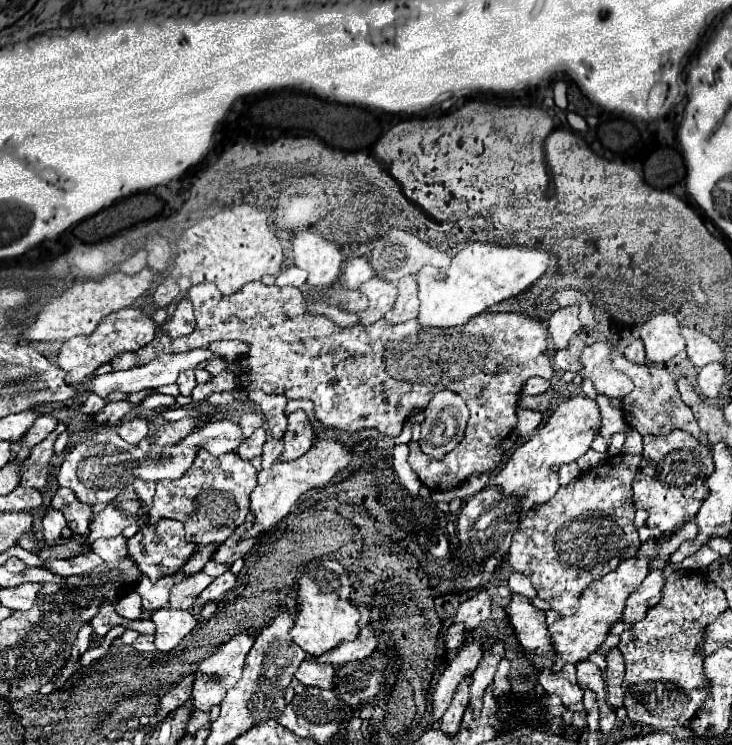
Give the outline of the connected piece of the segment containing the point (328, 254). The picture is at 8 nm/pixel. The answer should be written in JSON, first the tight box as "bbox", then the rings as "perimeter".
{"bbox":[294,231,342,287],"perimeter":[[[298,231],[294,235],[294,265],[308,271],[308,285],[330,287],[340,275],[342,253],[330,241],[310,231]]]}

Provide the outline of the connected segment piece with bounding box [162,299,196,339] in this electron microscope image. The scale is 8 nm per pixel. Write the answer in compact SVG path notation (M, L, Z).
M182 299L176 307L176 311L172 313L170 317L170 329L162 327L162 333L176 339L176 337L182 337L182 335L188 335L192 333L196 325L196 319L194 319L194 309L192 309L192 301L188 299Z

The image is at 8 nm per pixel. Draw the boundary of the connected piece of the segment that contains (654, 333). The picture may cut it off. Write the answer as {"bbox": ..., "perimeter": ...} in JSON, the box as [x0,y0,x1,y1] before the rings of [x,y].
{"bbox":[640,313,686,363],"perimeter":[[[670,313],[654,315],[648,323],[644,323],[640,337],[646,345],[646,359],[650,363],[666,363],[686,347],[680,323]]]}

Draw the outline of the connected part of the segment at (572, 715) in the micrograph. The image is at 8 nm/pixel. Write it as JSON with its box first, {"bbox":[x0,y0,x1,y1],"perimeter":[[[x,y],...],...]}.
{"bbox":[562,711,586,729],"perimeter":[[[566,711],[562,717],[570,727],[586,729],[586,711]]]}

